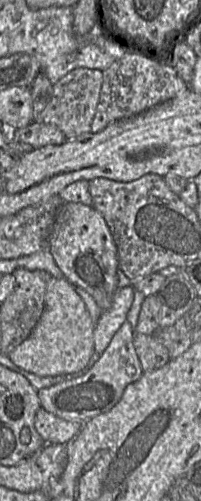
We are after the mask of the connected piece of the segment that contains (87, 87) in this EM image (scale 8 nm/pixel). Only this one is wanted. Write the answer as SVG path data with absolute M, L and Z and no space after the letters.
M76 68L68 72L52 85L52 94L43 111L42 122L58 127L64 133L66 140L89 133L96 113L102 81L101 70Z

